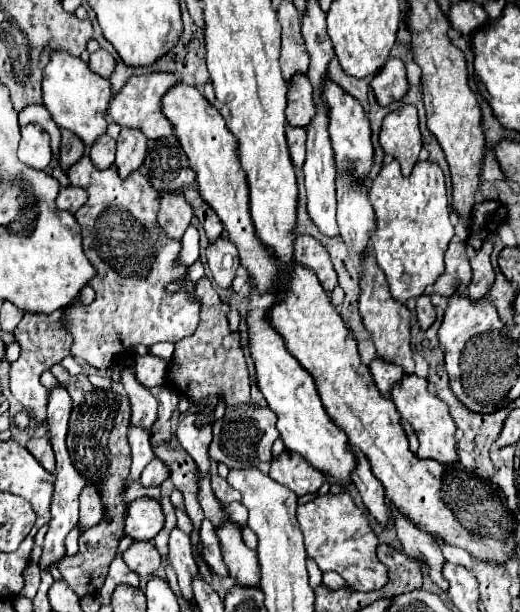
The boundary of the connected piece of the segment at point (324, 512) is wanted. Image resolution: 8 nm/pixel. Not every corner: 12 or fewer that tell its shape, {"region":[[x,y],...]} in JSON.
{"region":[[347,493],[297,507],[305,551],[355,591],[387,583]]}

